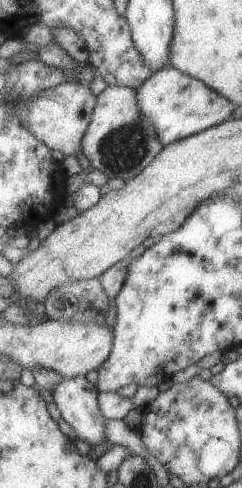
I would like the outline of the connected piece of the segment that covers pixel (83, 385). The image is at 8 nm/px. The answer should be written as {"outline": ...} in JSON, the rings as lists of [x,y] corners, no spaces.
{"outline":[[[85,375],[66,379],[54,391],[54,402],[78,437],[91,448],[108,442],[108,418],[102,411],[101,392]]]}

